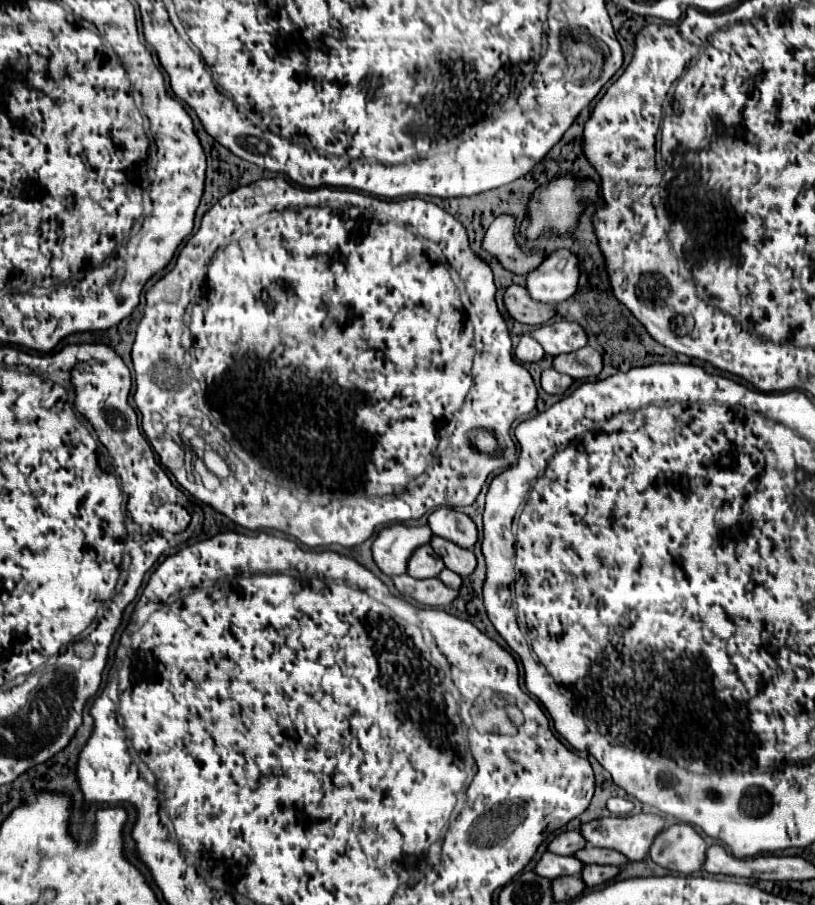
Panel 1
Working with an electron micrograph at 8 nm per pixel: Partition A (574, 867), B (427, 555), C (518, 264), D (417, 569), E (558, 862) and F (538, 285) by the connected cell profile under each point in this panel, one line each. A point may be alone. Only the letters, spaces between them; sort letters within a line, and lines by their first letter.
A E
B D
C
F

